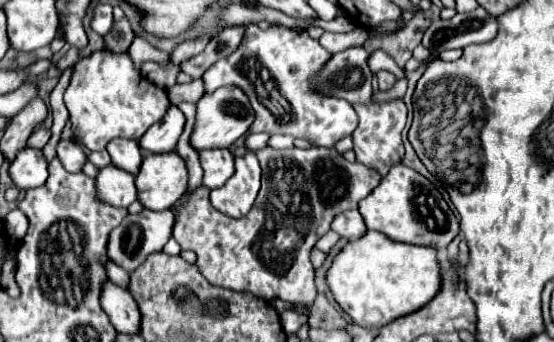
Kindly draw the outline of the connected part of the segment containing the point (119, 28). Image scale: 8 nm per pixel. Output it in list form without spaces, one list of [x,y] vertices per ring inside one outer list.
[[[124,16],[124,18],[118,20],[118,22],[112,26],[112,30],[104,36],[104,42],[106,42],[108,50],[112,50],[112,52],[126,52],[128,46],[130,46],[130,42],[132,42],[132,36],[134,36],[132,26],[130,26],[128,18]]]

